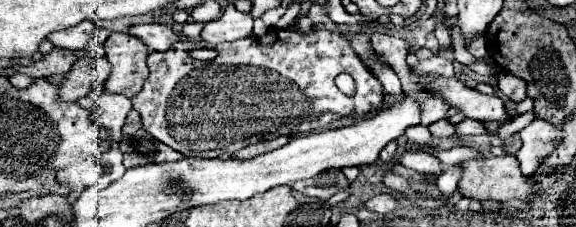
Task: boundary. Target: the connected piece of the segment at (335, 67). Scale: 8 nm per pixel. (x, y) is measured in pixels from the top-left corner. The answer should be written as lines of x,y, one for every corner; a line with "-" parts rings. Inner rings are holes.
314,28
310,34
300,34
294,30
268,30
264,36
248,36
224,46
212,62
192,60
188,50
178,48
150,52
148,68
150,76
146,78
142,92
132,98
132,106
140,112
144,130
182,156
218,158
220,154
238,152
262,140
322,130
332,124
334,118
340,120
348,116
354,118
358,114
370,114
378,110
384,100
382,84
362,64
358,54
350,50
350,42
346,42
338,30
326,28
-
340,72
348,72
354,78
356,96
344,96
336,88
334,78

